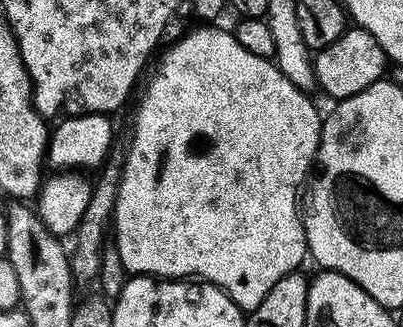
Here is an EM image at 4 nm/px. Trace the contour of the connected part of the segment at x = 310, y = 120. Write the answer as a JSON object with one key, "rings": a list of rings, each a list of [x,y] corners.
{"rings":[[[216,26],[194,28],[187,36],[182,36],[162,56],[158,73],[146,84],[138,109],[134,112],[134,133],[130,136],[130,149],[126,160],[121,161],[122,177],[120,190],[114,207],[112,236],[118,239],[118,260],[127,268],[127,273],[153,272],[181,273],[200,272],[211,280],[221,281],[234,294],[234,299],[243,305],[260,304],[272,286],[290,273],[297,273],[302,267],[302,259],[308,256],[306,231],[302,229],[300,215],[300,189],[306,171],[311,171],[318,155],[318,139],[322,137],[323,117],[318,116],[318,108],[309,100],[307,93],[297,88],[279,70],[273,59],[265,60],[250,48],[245,48],[236,37]]]}

